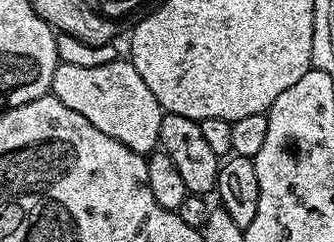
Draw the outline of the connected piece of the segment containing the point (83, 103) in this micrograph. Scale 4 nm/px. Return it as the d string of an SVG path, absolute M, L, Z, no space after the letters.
M116 59L104 66L72 66L59 62L56 74L52 74L50 92L68 110L76 110L96 130L108 134L108 138L116 138L128 150L149 154L159 147L164 109L156 102L156 94L144 86L144 78L125 59Z

